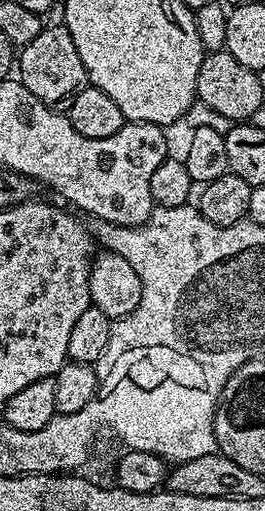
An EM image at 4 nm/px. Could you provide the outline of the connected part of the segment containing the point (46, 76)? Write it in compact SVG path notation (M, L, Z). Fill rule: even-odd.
M61 23L51 28L50 25L44 26L32 42L21 45L16 56L16 72L19 72L21 84L44 101L46 107L53 109L73 100L74 95L88 84L84 62L80 62L80 54L76 54L76 42L72 42L72 34L68 34Z

